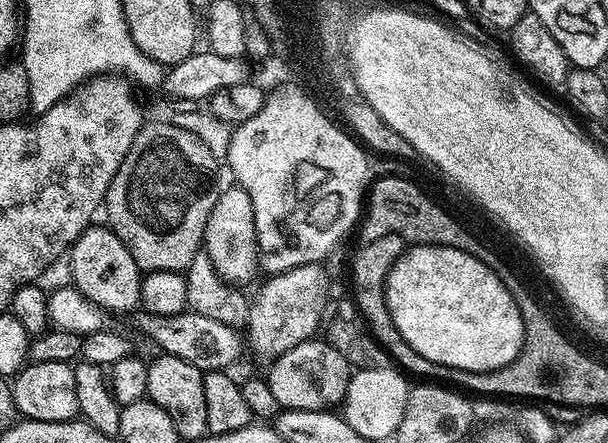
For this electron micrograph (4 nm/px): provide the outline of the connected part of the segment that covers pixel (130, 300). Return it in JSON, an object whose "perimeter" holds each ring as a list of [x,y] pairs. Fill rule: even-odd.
{"perimeter":[[[96,223],[85,229],[67,254],[66,262],[68,261],[68,269],[72,272],[71,284],[86,299],[93,300],[109,314],[131,314],[141,304],[142,270],[138,263],[134,263],[134,255],[126,251],[126,243],[122,243],[122,239],[118,239],[118,235],[114,235],[111,229],[100,225]]]}

